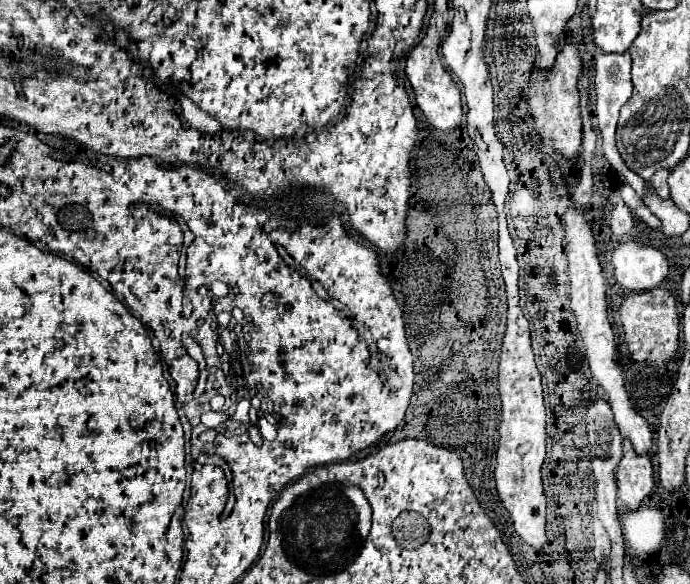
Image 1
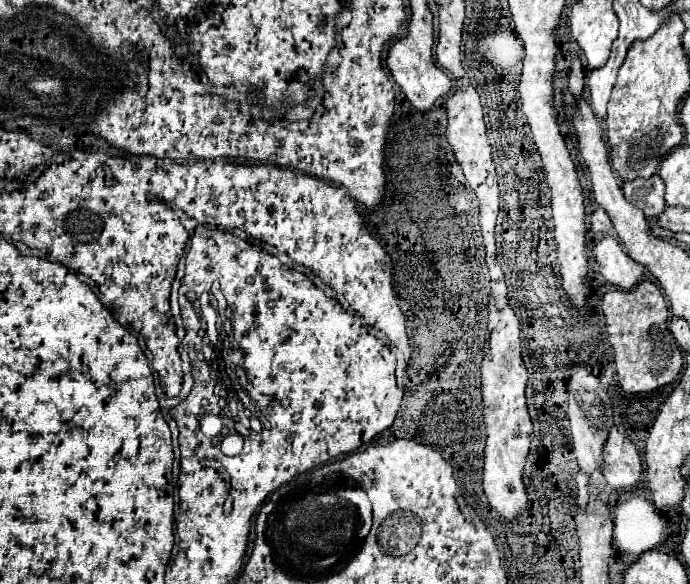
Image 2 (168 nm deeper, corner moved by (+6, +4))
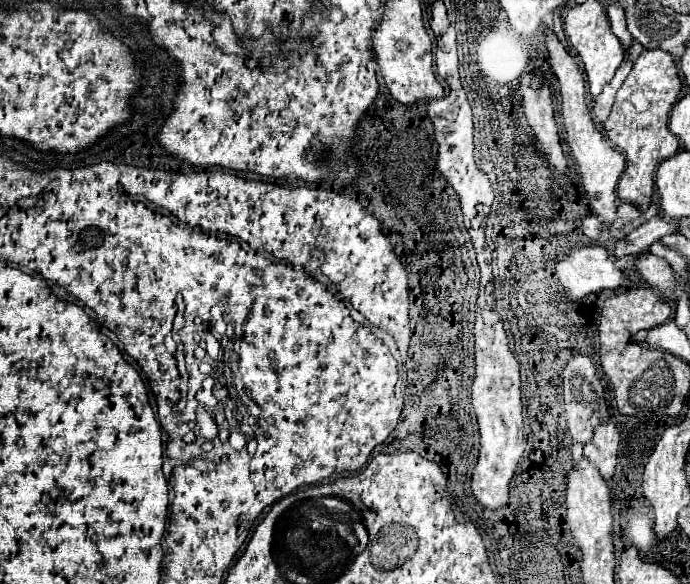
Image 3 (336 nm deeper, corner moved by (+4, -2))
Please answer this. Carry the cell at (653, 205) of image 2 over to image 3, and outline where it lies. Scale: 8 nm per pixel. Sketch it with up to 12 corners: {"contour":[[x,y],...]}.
{"contour":[[621,201],[613,235],[623,239],[639,225],[659,213],[659,205],[649,201],[649,209],[639,211],[635,203]]}

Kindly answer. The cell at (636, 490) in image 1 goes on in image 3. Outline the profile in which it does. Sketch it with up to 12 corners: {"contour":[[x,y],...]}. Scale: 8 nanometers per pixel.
{"contour":[[611,421],[595,429],[585,457],[605,481],[615,475],[619,431]]}

